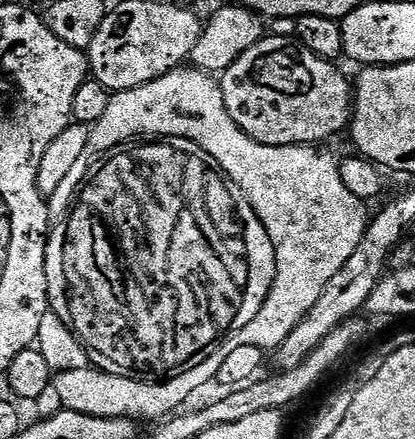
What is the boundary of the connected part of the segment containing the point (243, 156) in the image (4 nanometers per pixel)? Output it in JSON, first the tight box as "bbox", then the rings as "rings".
{"bbox":[36,65,369,419],"rings":[[[184,65],[178,67],[175,71],[165,73],[165,77],[157,77],[157,81],[149,81],[145,85],[141,85],[137,89],[129,89],[128,91],[116,91],[111,95],[107,108],[101,117],[91,127],[91,136],[89,137],[89,143],[85,145],[85,153],[81,153],[81,157],[77,157],[76,163],[69,169],[69,177],[65,177],[65,181],[61,181],[61,185],[57,185],[57,189],[47,199],[47,214],[51,217],[63,217],[70,211],[72,203],[75,202],[76,194],[81,186],[81,180],[86,176],[89,170],[89,164],[96,157],[102,156],[104,151],[111,151],[115,147],[120,147],[122,143],[128,141],[138,140],[140,137],[162,137],[168,135],[169,137],[185,137],[189,141],[193,141],[197,145],[201,145],[201,149],[205,149],[205,153],[209,153],[217,161],[217,165],[221,165],[221,169],[231,179],[231,181],[241,190],[243,190],[243,196],[253,205],[253,209],[257,213],[257,217],[261,221],[261,225],[265,229],[265,233],[269,233],[269,241],[273,241],[273,249],[275,250],[275,276],[273,277],[273,283],[269,289],[269,297],[265,301],[265,305],[257,317],[253,317],[253,321],[249,321],[249,325],[245,325],[245,329],[237,329],[232,331],[230,335],[219,342],[214,349],[209,353],[209,357],[205,357],[205,361],[201,361],[201,365],[193,365],[193,369],[188,371],[182,371],[180,375],[175,375],[171,379],[164,379],[158,381],[131,379],[125,377],[117,377],[116,374],[105,373],[104,371],[97,370],[90,366],[88,361],[88,355],[85,353],[82,345],[73,337],[71,331],[64,324],[63,321],[55,312],[48,311],[45,317],[41,319],[40,328],[38,329],[38,337],[36,339],[36,348],[45,357],[45,361],[48,362],[52,372],[57,373],[52,378],[52,387],[55,388],[58,394],[60,394],[63,406],[68,411],[85,413],[89,416],[121,416],[123,418],[134,419],[158,419],[166,418],[175,412],[178,412],[180,408],[184,406],[183,402],[190,397],[194,391],[202,389],[206,383],[209,385],[215,383],[217,377],[217,369],[221,369],[221,361],[225,361],[225,357],[229,357],[229,353],[233,353],[233,349],[237,349],[241,345],[257,345],[264,353],[274,352],[275,348],[280,347],[285,341],[285,337],[289,337],[289,333],[293,333],[293,329],[298,323],[302,321],[304,317],[309,313],[309,309],[313,309],[313,305],[317,305],[317,297],[321,297],[321,293],[325,293],[325,285],[329,285],[329,280],[333,278],[335,274],[341,269],[341,265],[345,265],[345,261],[349,261],[349,257],[353,257],[353,249],[357,249],[357,245],[361,245],[363,235],[367,231],[367,225],[369,222],[369,210],[367,211],[368,204],[362,199],[353,197],[353,193],[349,193],[349,189],[345,186],[345,181],[341,181],[341,173],[339,172],[340,160],[334,159],[327,151],[319,151],[318,146],[315,145],[296,145],[293,147],[270,147],[264,143],[258,143],[256,139],[250,139],[247,134],[237,125],[237,121],[233,121],[233,117],[229,117],[229,109],[225,109],[225,97],[223,96],[223,88],[220,80],[216,78],[214,74],[199,71],[195,67],[190,65]]]}

